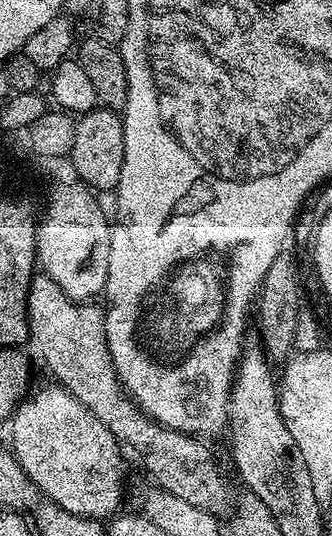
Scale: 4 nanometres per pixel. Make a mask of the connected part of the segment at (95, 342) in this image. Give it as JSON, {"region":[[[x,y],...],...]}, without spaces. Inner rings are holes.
{"region":[[[44,272],[33,275],[27,296],[27,316],[29,317],[30,347],[37,349],[45,366],[54,374],[56,381],[95,420],[99,420],[116,436],[118,443],[130,446],[141,457],[143,465],[149,469],[156,485],[162,490],[203,508],[203,512],[225,520],[235,509],[233,486],[225,479],[223,471],[217,467],[213,454],[206,443],[188,434],[178,434],[176,430],[160,426],[141,413],[136,402],[125,392],[125,387],[117,379],[115,364],[107,348],[107,332],[102,307],[97,304],[78,304],[71,301]],[[126,442],[126,443],[125,443]]]}

